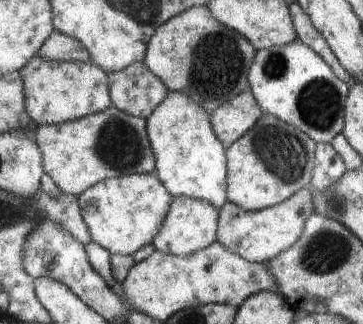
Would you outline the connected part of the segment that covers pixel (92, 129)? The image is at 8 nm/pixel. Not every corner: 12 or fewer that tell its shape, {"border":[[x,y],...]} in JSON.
{"border":[[112,105],[38,125],[44,170],[79,197],[156,175],[148,121]]}

